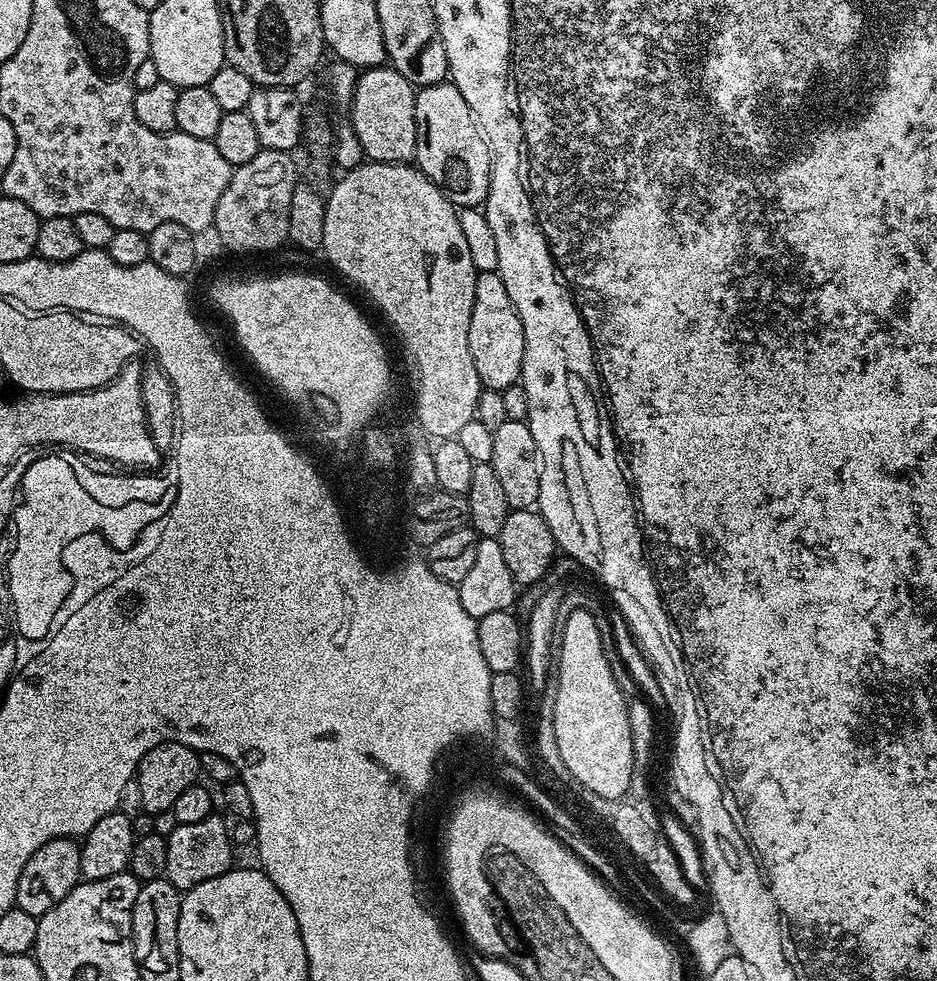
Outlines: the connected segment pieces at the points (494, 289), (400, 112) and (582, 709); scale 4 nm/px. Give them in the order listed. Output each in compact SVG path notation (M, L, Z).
M497 271L476 273L474 310L470 314L470 358L474 358L474 370L478 370L478 378L484 388L503 392L512 384L520 383L524 361L524 331L518 318L518 310L514 310L514 302L510 302L510 294L506 294L506 282L502 282Z
M391 66L366 68L357 75L350 115L354 134L362 142L362 150L369 161L377 164L407 164L416 158L416 105L417 89L402 78Z
M578 608L568 614L558 632L561 644L558 686L556 687L556 705L550 717L550 724L557 735L559 753L570 774L586 790L592 790L601 798L619 800L627 796L631 785L634 764L634 749L631 745L630 723L627 717L629 701L618 688L610 663L607 662L606 650L598 636L595 618L586 608Z

